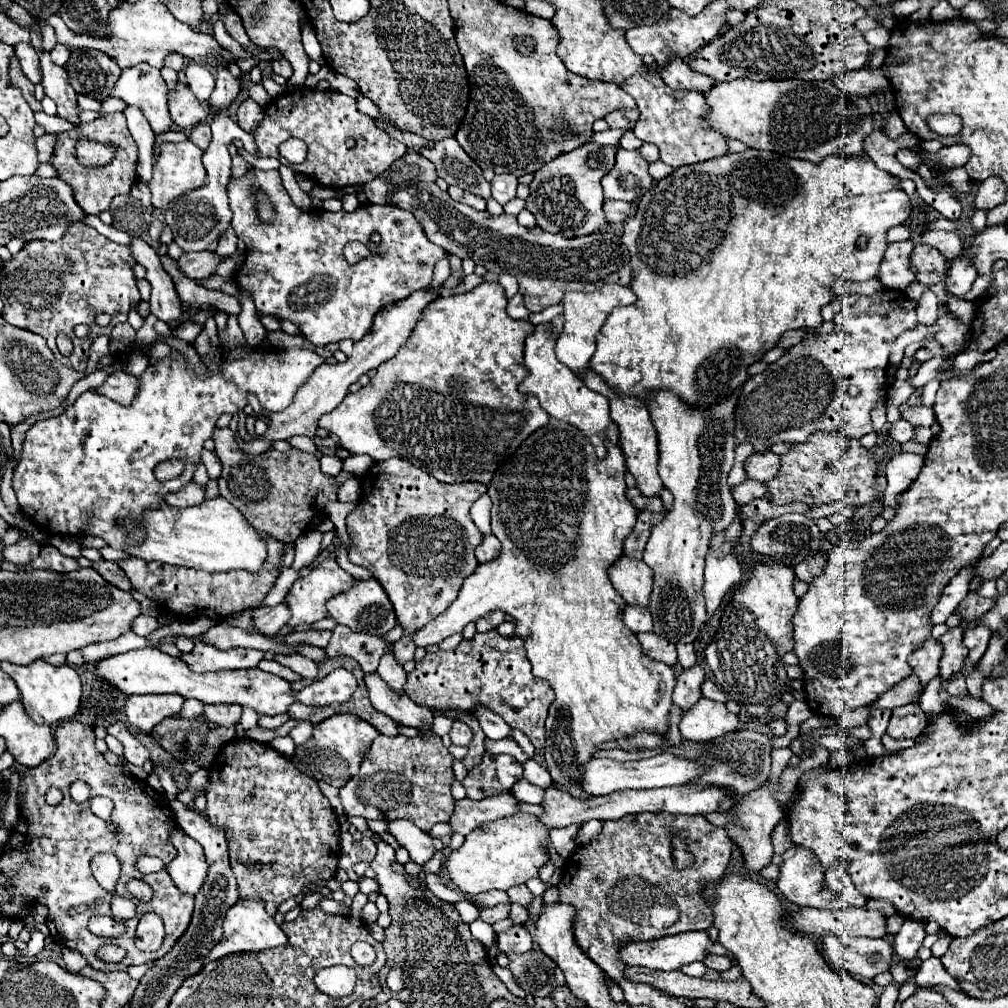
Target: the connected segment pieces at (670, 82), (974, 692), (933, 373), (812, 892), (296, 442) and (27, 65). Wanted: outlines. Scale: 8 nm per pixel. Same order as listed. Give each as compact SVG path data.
M680 55L670 57L670 61L660 71L660 77L672 89L688 89L688 91L694 89L706 93L716 85L716 81L710 75L694 71Z
M972 667L970 671L966 671L966 687L970 691L972 697L978 699L978 693L980 693L980 687L982 687L982 681L984 681L984 675L978 667Z
M939 355L926 362L923 362L918 369L917 374L911 381L912 387L917 390L935 378L939 374L938 369L943 361L944 357L942 355Z
M790 847L788 851L782 853L782 863L780 863L780 875L778 875L778 881L776 881L780 893L800 905L800 907L816 907L816 909L830 909L830 911L838 911L838 909L846 909L846 903L844 899L836 897L832 891L826 889L824 885L824 873L820 869L820 861L818 857L810 851L810 849L804 849L804 847Z
M290 437L290 439L288 439L288 443L290 443L292 447L302 449L302 451L310 451L310 453L314 453L314 451L316 451L316 445L312 443L312 439L310 439L310 437Z
M16 43L14 45L14 53L22 65L22 71L24 75L32 81L32 83L40 83L42 79L42 73L38 69L38 55L34 53L34 47L30 43Z

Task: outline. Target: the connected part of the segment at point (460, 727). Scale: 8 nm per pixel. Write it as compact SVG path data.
M454 721L452 731L450 731L450 739L454 745L468 745L472 741L472 731L466 723L462 721Z

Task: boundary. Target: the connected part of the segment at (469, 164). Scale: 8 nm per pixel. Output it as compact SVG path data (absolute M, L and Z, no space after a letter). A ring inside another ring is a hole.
M454 137L436 141L432 149L424 149L420 153L434 163L438 177L450 185L470 191L482 199L490 199L490 183L482 177L482 169L466 155Z

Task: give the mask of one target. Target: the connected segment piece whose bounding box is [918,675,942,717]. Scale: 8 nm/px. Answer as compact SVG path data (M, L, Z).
M934 677L928 685L926 691L920 697L920 707L922 711L930 717L930 713L934 713L934 709L942 709L942 699L940 699L940 687L942 687L942 677Z

